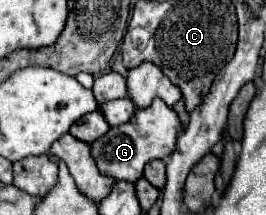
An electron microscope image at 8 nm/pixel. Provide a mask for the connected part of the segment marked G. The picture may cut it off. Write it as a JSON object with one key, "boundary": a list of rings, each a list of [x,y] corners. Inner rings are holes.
{"boundary":[[[154,99],[154,103],[146,109],[138,109],[136,115],[130,119],[130,123],[110,127],[110,131],[92,143],[92,155],[98,163],[98,169],[104,175],[110,175],[118,181],[138,181],[142,177],[142,171],[146,163],[154,159],[166,161],[170,153],[176,147],[178,133],[182,129],[178,113],[168,107],[162,99]]]}

